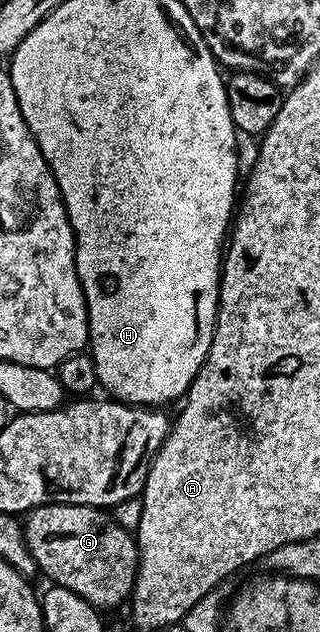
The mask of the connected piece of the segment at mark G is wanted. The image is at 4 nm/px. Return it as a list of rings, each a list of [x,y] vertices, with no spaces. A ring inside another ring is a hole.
[[[46,503],[36,507],[24,519],[26,544],[32,553],[39,572],[50,578],[51,584],[72,589],[93,607],[118,607],[127,602],[134,589],[134,578],[138,572],[138,544],[135,536],[126,531],[105,510],[97,507],[81,507],[71,503]]]

